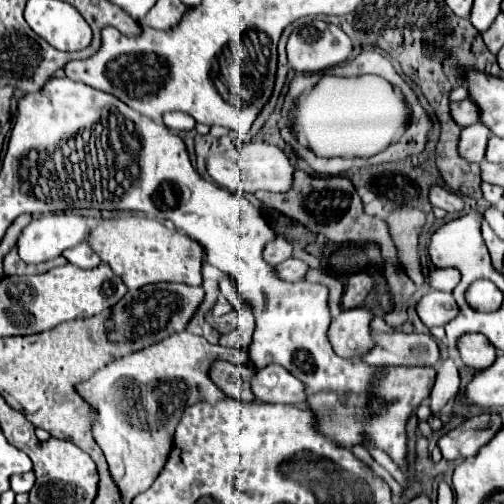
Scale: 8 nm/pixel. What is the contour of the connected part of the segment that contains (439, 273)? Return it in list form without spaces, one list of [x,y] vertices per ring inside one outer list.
[[[449,267],[449,269],[431,269],[429,281],[431,281],[433,289],[453,291],[461,281],[461,273],[457,269],[453,269],[453,267]]]

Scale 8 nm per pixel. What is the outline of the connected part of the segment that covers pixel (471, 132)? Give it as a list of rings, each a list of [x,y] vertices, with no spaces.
[[[483,123],[465,127],[461,133],[461,139],[459,139],[459,153],[463,153],[463,157],[467,157],[467,161],[481,163],[485,159],[489,135],[491,135],[491,131]]]

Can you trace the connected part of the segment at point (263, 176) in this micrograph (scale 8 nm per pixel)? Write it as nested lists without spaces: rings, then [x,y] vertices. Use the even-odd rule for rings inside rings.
[[[251,141],[251,143],[239,145],[239,149],[231,149],[227,153],[227,157],[235,163],[235,169],[239,175],[239,181],[235,187],[235,193],[239,193],[239,195],[253,195],[259,189],[273,191],[273,193],[287,193],[293,187],[295,165],[285,155],[285,151],[275,145],[269,145],[263,141]]]

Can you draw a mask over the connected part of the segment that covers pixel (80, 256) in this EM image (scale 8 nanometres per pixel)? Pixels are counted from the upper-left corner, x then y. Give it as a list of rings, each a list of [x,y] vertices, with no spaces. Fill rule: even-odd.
[[[83,241],[83,243],[77,245],[77,247],[71,247],[71,249],[63,251],[63,257],[65,257],[69,263],[75,263],[75,265],[79,265],[79,267],[83,267],[83,269],[93,269],[95,265],[101,263],[99,255],[89,247],[87,241]]]

